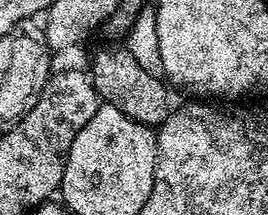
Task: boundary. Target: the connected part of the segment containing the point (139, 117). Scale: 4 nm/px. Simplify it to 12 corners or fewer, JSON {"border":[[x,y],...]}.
{"border":[[126,47],[97,49],[102,103],[154,129],[173,111],[168,85]]}

